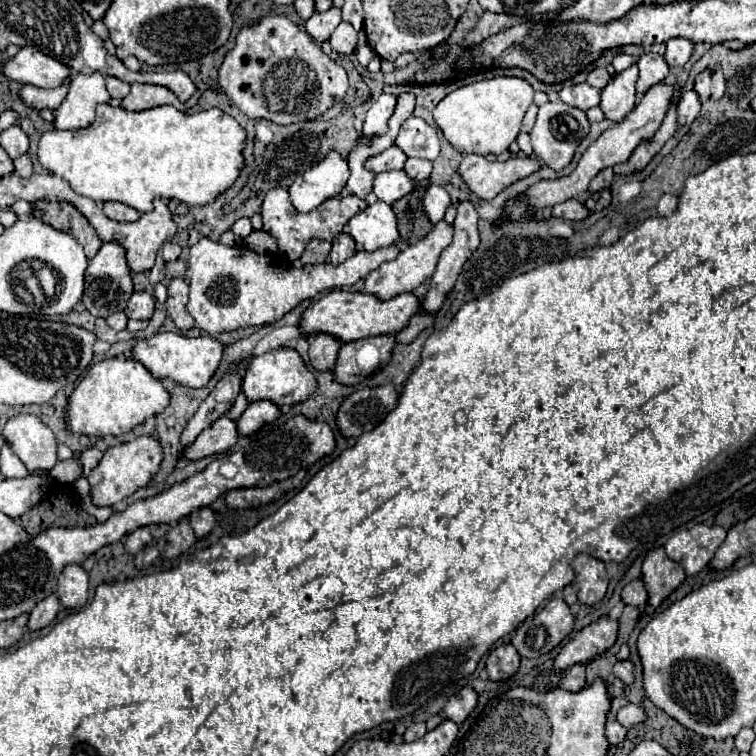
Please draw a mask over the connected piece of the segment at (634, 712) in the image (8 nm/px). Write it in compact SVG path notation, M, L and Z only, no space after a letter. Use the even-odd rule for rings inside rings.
M626 704L624 708L618 710L616 720L618 720L624 728L630 728L630 726L646 720L646 712L644 712L640 706L636 706L636 704Z

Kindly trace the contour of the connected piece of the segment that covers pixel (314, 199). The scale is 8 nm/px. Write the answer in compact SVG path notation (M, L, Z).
M330 152L320 164L312 166L308 172L294 180L294 184L290 186L292 206L302 214L312 212L324 200L338 196L346 184L346 178L346 160L340 154Z

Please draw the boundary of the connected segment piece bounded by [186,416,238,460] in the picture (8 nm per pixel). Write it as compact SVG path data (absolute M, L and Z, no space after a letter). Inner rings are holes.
M222 416L196 438L196 442L186 450L186 456L190 460L198 460L204 456L228 452L236 444L236 440L238 440L236 422Z

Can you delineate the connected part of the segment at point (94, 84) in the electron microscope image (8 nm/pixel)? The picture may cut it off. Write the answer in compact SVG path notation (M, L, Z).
M94 72L90 76L76 74L70 82L68 96L54 110L56 130L78 130L90 126L94 122L96 106L108 100L110 94L100 72Z

